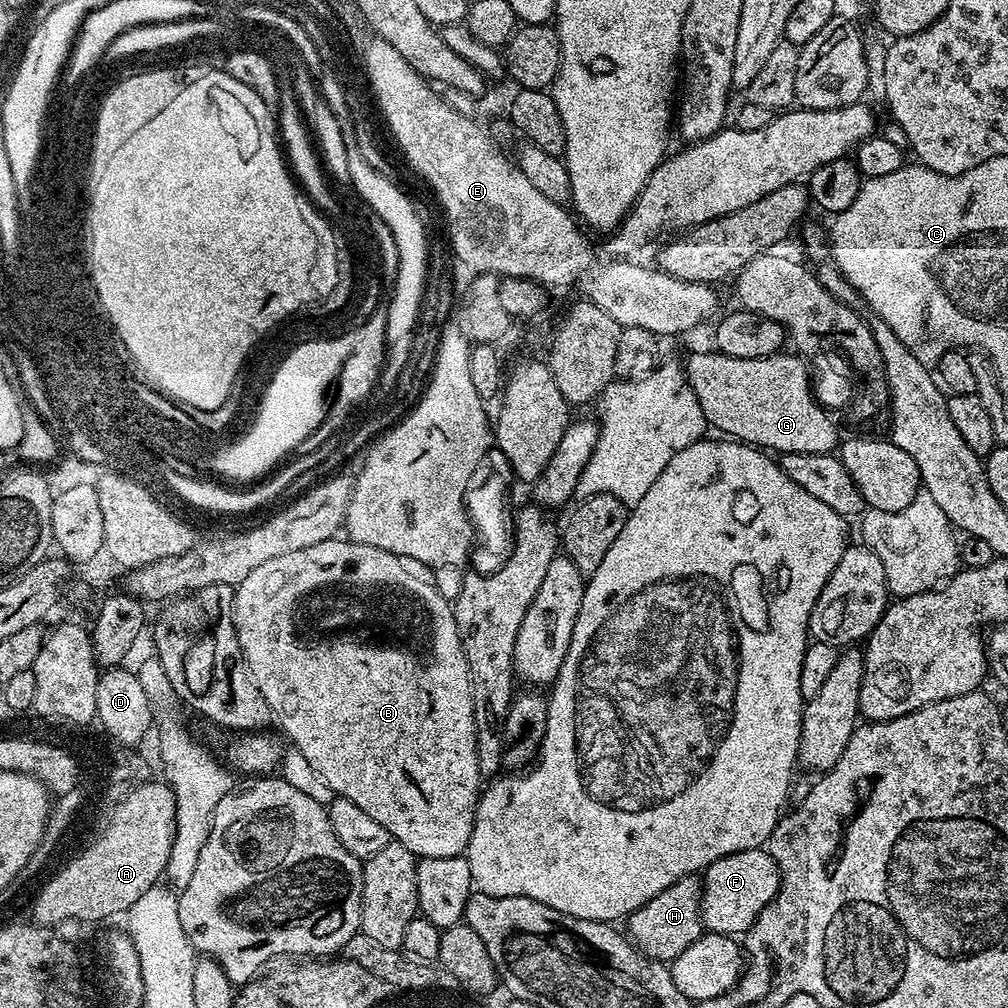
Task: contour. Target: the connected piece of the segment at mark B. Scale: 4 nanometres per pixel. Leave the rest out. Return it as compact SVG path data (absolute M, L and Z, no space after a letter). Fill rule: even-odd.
M333 538L326 542L314 542L314 546L306 546L303 550L294 550L294 554L282 554L282 558L278 558L276 561L262 562L262 566L257 566L256 569L250 570L250 574L246 574L246 578L242 578L242 582L235 585L232 593L232 621L234 622L234 630L238 634L238 646L242 646L244 661L247 662L248 668L252 672L252 677L258 686L258 690L262 690L262 698L266 698L266 702L270 706L273 717L278 721L278 724L280 720L281 730L279 729L279 731L285 737L288 735L292 739L290 741L291 747L296 748L302 754L302 758L306 758L306 762L310 762L310 766L314 766L314 770L318 770L322 782L326 782L326 786L330 786L330 790L339 799L349 800L358 806L362 806L362 810L366 810L366 814L370 814L370 818L374 818L374 822L379 822L381 826L386 826L391 839L397 840L402 846L406 846L406 850L410 850L418 858L450 858L451 856L461 855L467 849L470 842L470 834L472 833L472 823L476 817L476 802L480 799L482 791L482 777L480 775L480 767L478 766L478 754L476 753L474 702L470 694L470 670L466 666L466 654L462 650L462 642L458 638L458 626L456 625L456 619L452 610L453 605L445 600L444 595L437 590L431 568L427 568L422 562L418 562L418 558L390 554L390 550L378 550L377 547L354 543L347 538ZM280 570L286 570L286 592L292 594L292 600L296 600L296 606L298 606L296 610L300 614L300 648L296 648L296 644L292 644L292 636L288 636L288 620L284 620L284 616L272 616L272 620L268 620L268 576L280 576ZM318 614L322 614L328 620L304 620L304 616L318 616Z

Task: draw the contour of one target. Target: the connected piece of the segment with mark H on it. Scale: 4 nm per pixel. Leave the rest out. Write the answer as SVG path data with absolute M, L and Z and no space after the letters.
M699 875L678 878L673 886L668 886L655 895L645 906L631 913L627 917L626 927L629 937L636 945L636 949L646 954L651 960L671 962L690 946L705 931L700 907L703 902L703 883Z

